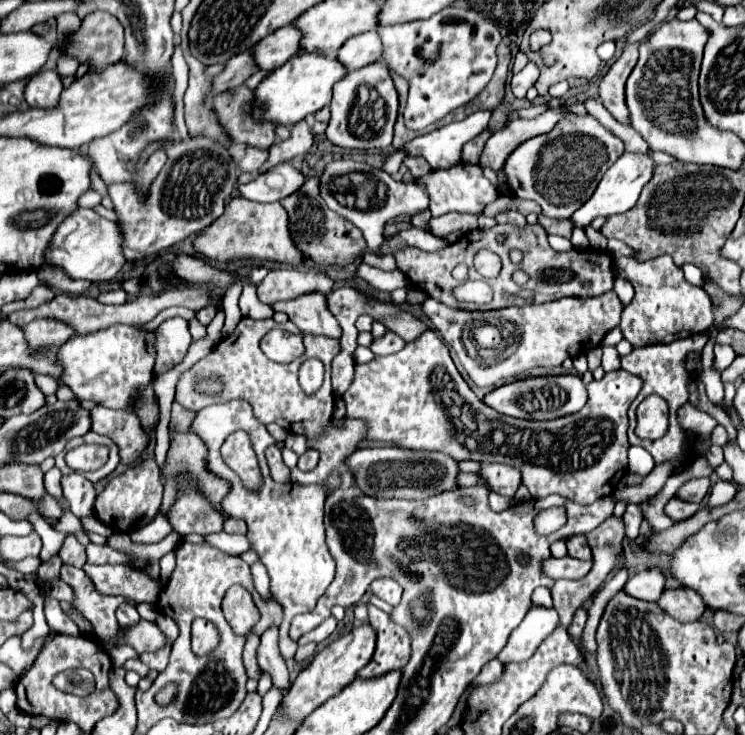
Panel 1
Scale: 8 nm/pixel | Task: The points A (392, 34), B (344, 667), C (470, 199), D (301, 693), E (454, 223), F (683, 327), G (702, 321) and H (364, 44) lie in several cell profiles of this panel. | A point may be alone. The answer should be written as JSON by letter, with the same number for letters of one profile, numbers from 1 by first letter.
{"A":1,"B":2,"C":3,"D":2,"E":4,"F":5,"G":5,"H":6}

